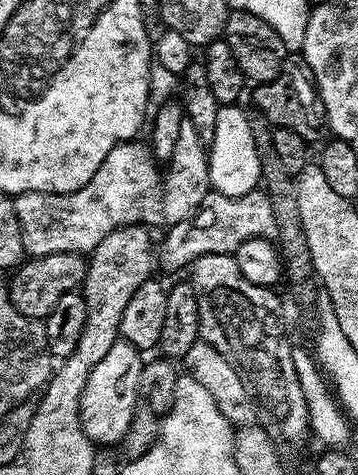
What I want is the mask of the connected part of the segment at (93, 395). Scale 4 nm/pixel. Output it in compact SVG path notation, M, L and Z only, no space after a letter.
M120 340L112 344L104 360L92 368L92 376L88 376L88 384L84 384L84 392L80 396L80 420L86 435L99 447L110 448L121 443L124 432L128 432L128 424L132 424L132 412L138 399L143 365L144 358L140 351L131 342Z

